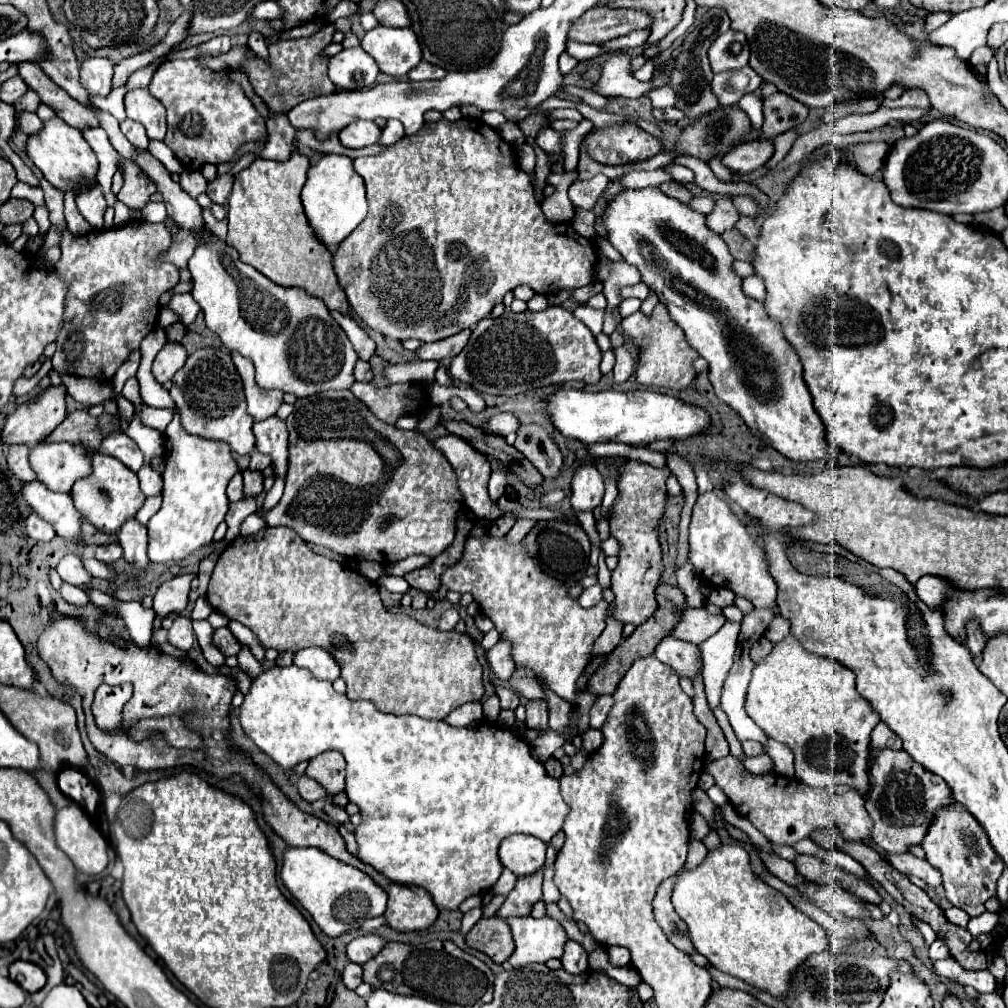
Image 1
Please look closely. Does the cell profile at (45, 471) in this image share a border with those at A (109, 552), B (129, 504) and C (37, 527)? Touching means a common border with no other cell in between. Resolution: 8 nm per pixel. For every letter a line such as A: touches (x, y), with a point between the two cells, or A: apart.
A: apart
B: touches (86, 475)
C: apart

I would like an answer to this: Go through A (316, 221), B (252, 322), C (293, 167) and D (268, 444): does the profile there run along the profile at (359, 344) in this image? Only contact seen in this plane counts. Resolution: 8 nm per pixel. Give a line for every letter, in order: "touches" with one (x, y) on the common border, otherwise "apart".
A: apart
B: touches (345, 334)
C: touches (340, 313)
D: apart

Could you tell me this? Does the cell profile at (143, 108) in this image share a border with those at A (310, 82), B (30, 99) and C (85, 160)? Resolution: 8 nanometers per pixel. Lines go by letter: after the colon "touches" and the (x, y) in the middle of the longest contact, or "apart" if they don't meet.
A: apart
B: apart
C: apart

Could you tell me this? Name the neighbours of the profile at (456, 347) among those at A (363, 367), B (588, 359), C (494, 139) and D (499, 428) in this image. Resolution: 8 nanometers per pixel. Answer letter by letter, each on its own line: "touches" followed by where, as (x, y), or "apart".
A: apart
B: touches (464, 346)
C: touches (447, 337)
D: apart

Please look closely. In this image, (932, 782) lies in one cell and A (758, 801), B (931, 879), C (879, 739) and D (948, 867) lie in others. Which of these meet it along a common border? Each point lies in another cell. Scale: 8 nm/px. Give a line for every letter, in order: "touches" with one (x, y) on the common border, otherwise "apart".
A: touches (870, 816)
B: touches (896, 853)
C: touches (890, 748)
D: touches (932, 817)

